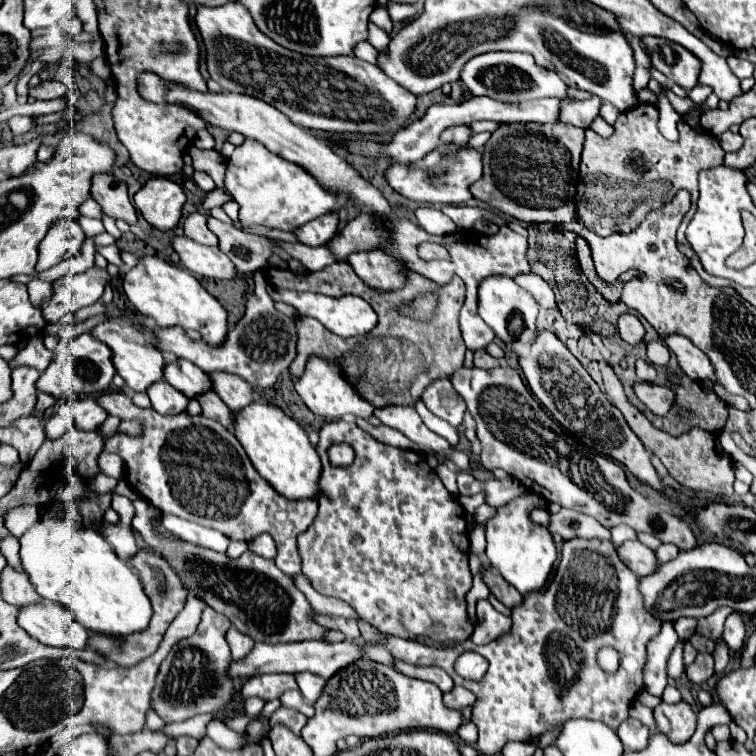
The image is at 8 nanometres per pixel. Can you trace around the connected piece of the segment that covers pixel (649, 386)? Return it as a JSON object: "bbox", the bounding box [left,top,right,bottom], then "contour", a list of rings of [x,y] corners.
{"bbox":[634,382,675,415],"contour":[[[638,382],[634,385],[634,393],[636,397],[648,407],[652,409],[656,415],[664,415],[670,411],[672,403],[675,402],[675,394],[666,387],[667,385],[659,386],[648,382]]]}

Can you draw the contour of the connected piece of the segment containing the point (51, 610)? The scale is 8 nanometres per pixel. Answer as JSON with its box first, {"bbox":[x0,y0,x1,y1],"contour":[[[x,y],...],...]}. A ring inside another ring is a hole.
{"bbox":[18,601,88,651],"contour":[[[44,601],[20,609],[18,625],[36,641],[50,647],[70,647],[74,651],[88,647],[88,631],[82,629],[70,611],[58,603]]]}

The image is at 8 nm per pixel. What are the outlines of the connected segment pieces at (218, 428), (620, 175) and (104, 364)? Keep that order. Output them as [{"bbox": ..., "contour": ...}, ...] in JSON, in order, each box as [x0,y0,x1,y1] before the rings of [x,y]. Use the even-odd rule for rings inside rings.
[{"bbox":[98,391,318,577],"contour":[[[118,391],[118,393],[104,393],[98,399],[104,409],[110,415],[116,415],[120,419],[140,419],[144,423],[144,433],[142,437],[128,437],[128,435],[114,435],[106,441],[104,451],[116,453],[124,459],[126,463],[126,481],[144,497],[148,499],[154,507],[158,507],[162,513],[172,513],[178,517],[184,517],[188,521],[194,521],[198,525],[216,529],[224,533],[230,539],[238,541],[250,541],[252,537],[260,533],[270,533],[274,543],[276,543],[276,565],[280,571],[284,571],[288,577],[302,575],[302,559],[298,555],[296,547],[296,537],[310,527],[310,523],[318,515],[318,503],[314,499],[302,499],[302,501],[292,501],[282,495],[278,495],[252,467],[246,451],[242,449],[240,441],[232,431],[222,427],[218,421],[206,419],[202,415],[192,417],[188,413],[178,413],[172,417],[158,415],[154,409],[140,409],[132,403],[132,399]]]},{"bbox":[576,103,726,287],"contour":[[[638,103],[630,111],[622,111],[616,119],[614,133],[602,139],[592,129],[586,129],[586,141],[582,151],[582,161],[578,169],[576,187],[576,211],[578,223],[594,231],[598,237],[608,237],[614,233],[630,233],[638,225],[638,215],[646,215],[656,209],[658,191],[678,191],[686,189],[690,193],[691,207],[678,229],[678,249],[688,257],[690,265],[700,273],[702,281],[712,287],[724,287],[726,281],[708,275],[694,251],[686,241],[686,227],[697,209],[699,198],[698,174],[701,170],[716,167],[724,159],[724,151],[714,135],[694,131],[684,121],[678,121],[678,141],[668,141],[658,131],[658,107],[650,103]],[[624,179],[624,181],[616,181]]]},{"bbox":[36,333,116,397],"contour":[[[82,333],[74,337],[66,349],[58,351],[48,365],[48,369],[40,375],[36,389],[50,393],[52,397],[70,397],[70,395],[96,395],[110,387],[116,369],[112,363],[112,351],[90,333]]]}]

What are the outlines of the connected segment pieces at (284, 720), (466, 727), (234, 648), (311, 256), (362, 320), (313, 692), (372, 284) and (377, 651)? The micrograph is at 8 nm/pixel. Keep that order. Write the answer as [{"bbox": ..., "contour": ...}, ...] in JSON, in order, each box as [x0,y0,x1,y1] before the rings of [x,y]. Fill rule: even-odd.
[{"bbox":[270,707,308,733],"contour":[[[280,707],[280,709],[274,711],[272,717],[270,717],[270,725],[282,723],[282,725],[286,725],[288,729],[292,729],[294,733],[300,733],[302,727],[306,725],[306,721],[308,721],[306,715],[294,711],[294,709],[286,709],[286,707]]]},{"bbox":[458,723,478,743],"contour":[[[464,723],[460,729],[458,729],[458,735],[460,739],[464,739],[466,743],[476,743],[476,737],[478,737],[478,731],[472,723]]]},{"bbox":[226,627,254,661],"contour":[[[230,627],[230,631],[226,631],[226,641],[230,643],[232,659],[236,659],[236,661],[246,657],[252,651],[252,647],[254,647],[254,641],[246,633],[240,633],[234,627]]]},{"bbox":[280,243,334,271],"contour":[[[280,243],[280,245],[310,271],[324,269],[326,265],[334,263],[334,259],[330,259],[332,253],[324,245],[322,247],[308,247],[302,243]]]},{"bbox":[266,283,378,337],"contour":[[[272,283],[266,285],[266,291],[272,295],[274,301],[284,301],[290,303],[294,295],[294,305],[296,311],[304,317],[314,317],[320,321],[329,331],[338,335],[338,337],[354,337],[354,335],[366,335],[378,325],[378,315],[374,309],[364,301],[356,297],[334,297],[330,301],[328,295],[318,295],[318,293],[306,293],[306,291],[290,291],[290,289],[278,289]]]},{"bbox":[296,673,326,705],"contour":[[[296,673],[296,681],[298,687],[306,699],[306,703],[314,705],[318,701],[318,695],[322,695],[322,687],[326,685],[326,679],[322,679],[320,675],[314,673]]]},{"bbox":[348,247,410,291],"contour":[[[386,247],[356,251],[348,257],[356,275],[374,291],[396,291],[406,285],[406,272],[410,271],[400,260],[387,254]]]},{"bbox":[364,646,393,667],"contour":[[[365,646],[364,652],[366,658],[371,661],[385,664],[393,667],[391,654],[381,646]]]}]

